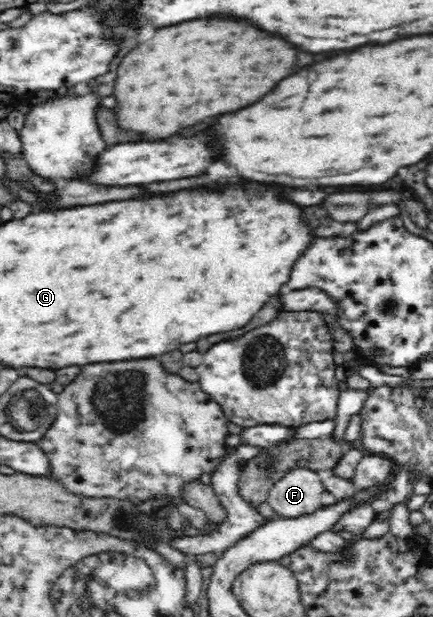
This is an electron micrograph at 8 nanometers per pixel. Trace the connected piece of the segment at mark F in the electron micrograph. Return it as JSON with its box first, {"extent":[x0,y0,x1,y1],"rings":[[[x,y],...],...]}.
{"extent":[266,467,325,518],"rings":[[[294,467],[270,487],[266,501],[278,513],[279,518],[299,518],[312,515],[323,507],[321,505],[321,494],[325,490],[319,472],[309,468]]]}

